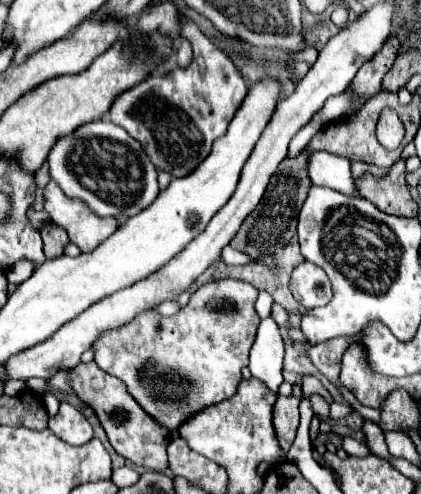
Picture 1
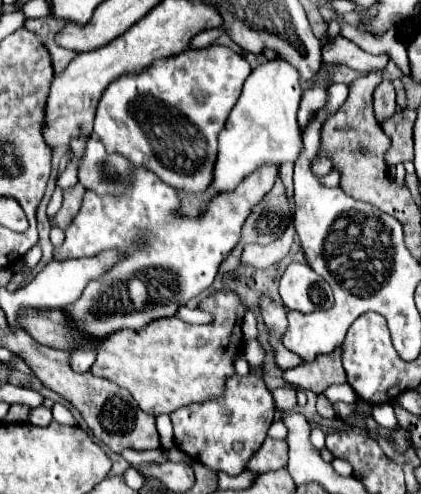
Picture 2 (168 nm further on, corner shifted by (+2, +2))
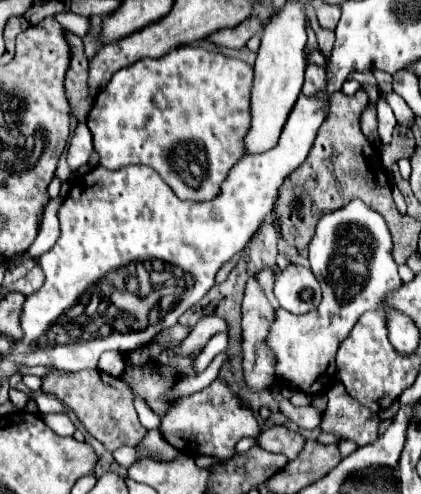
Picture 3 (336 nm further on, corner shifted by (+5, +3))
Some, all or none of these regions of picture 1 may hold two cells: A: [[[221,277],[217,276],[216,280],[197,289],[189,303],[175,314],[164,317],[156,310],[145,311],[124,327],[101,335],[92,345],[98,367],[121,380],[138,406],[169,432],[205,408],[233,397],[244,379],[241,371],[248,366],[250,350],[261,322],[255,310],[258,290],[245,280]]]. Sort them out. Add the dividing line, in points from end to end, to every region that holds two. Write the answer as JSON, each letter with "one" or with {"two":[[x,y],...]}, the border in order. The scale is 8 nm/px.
{"A":"one"}

